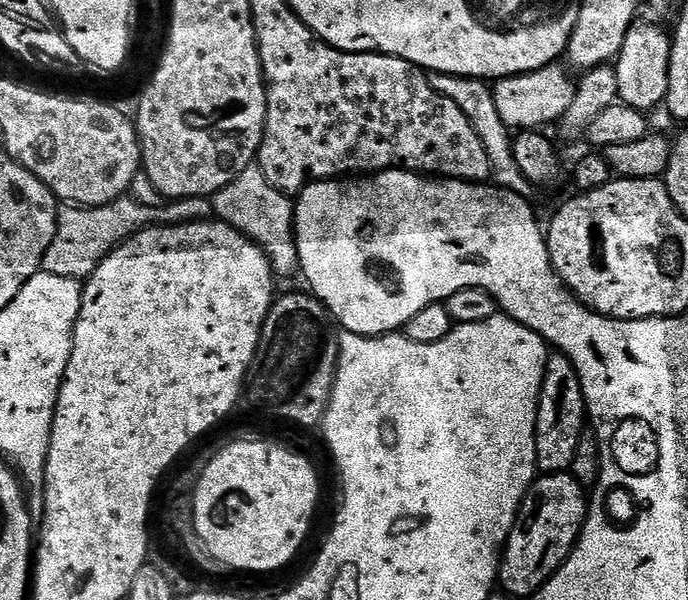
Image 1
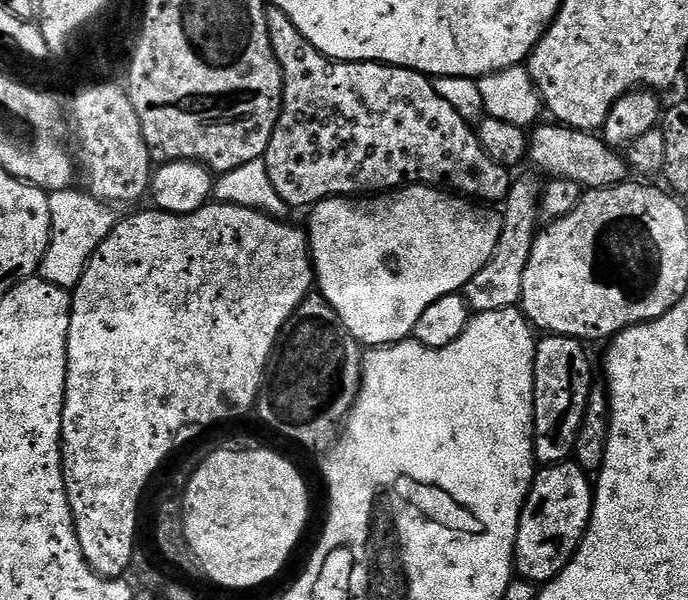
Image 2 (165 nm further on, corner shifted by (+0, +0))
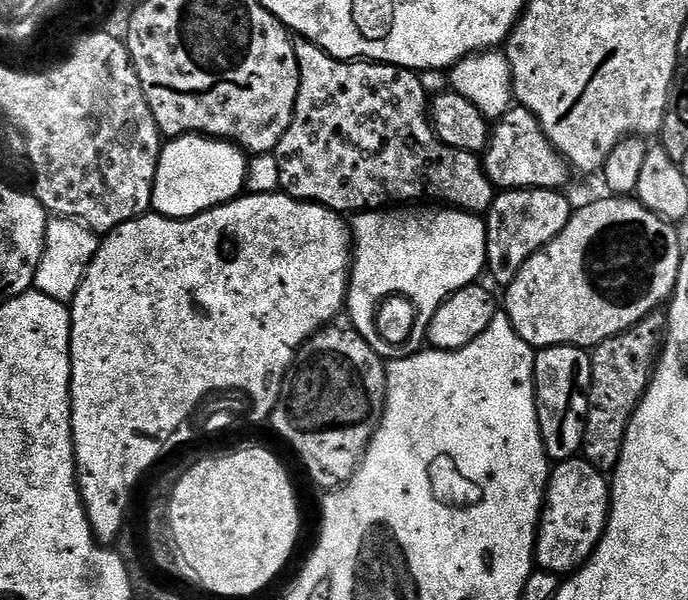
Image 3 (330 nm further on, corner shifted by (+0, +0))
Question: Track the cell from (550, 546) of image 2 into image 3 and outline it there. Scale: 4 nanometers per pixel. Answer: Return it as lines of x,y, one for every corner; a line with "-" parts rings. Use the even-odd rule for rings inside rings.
583,458
561,460
548,478
544,510
536,532
535,563
561,578
580,568
592,556
604,533
610,511
610,480

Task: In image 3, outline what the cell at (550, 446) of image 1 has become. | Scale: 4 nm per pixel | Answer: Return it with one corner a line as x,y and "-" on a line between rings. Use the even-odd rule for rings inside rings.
569,344
536,352
536,409
542,442
549,461
573,459
583,449
588,417
588,391
592,385
592,357

